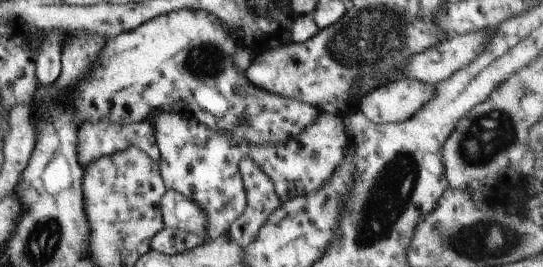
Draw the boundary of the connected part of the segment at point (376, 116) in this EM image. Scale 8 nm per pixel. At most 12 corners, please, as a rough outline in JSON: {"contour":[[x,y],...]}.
{"contour":[[400,77],[366,92],[361,113],[375,125],[408,120],[434,86]]}

